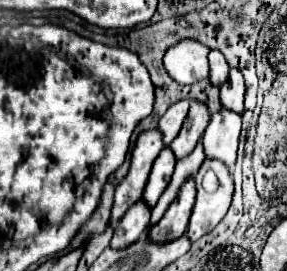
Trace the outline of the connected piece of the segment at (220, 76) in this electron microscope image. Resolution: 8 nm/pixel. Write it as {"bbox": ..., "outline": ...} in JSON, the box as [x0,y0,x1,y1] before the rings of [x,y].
{"bbox":[209,50,229,84],"outline":[[[211,50],[209,52],[209,68],[211,68],[209,80],[213,84],[223,84],[227,80],[227,76],[229,76],[229,64],[227,64],[225,56],[219,50]]]}

